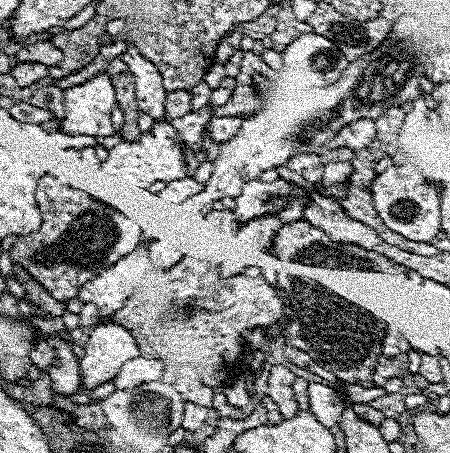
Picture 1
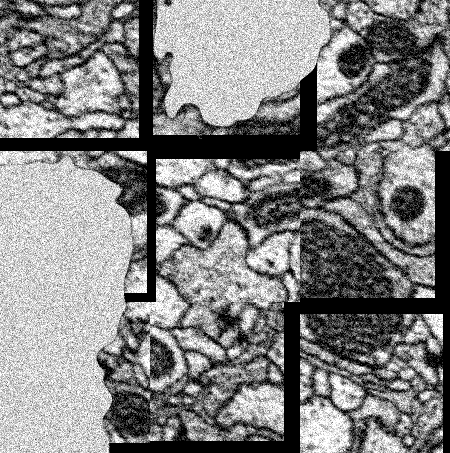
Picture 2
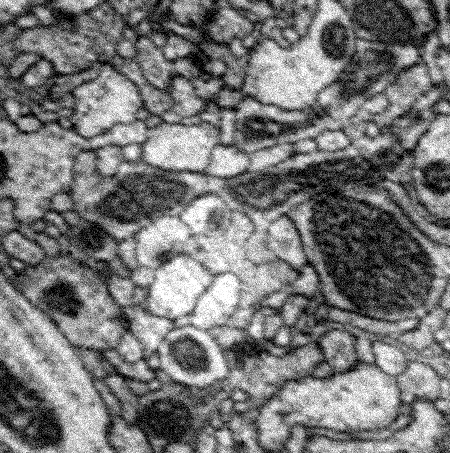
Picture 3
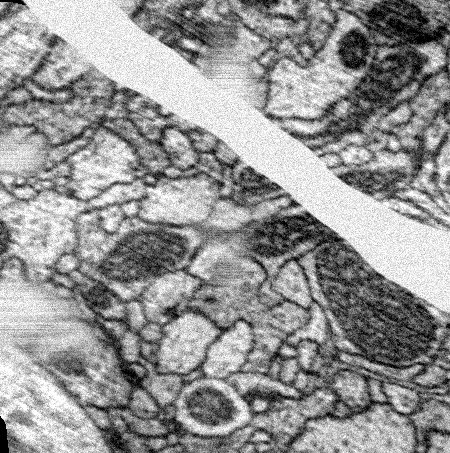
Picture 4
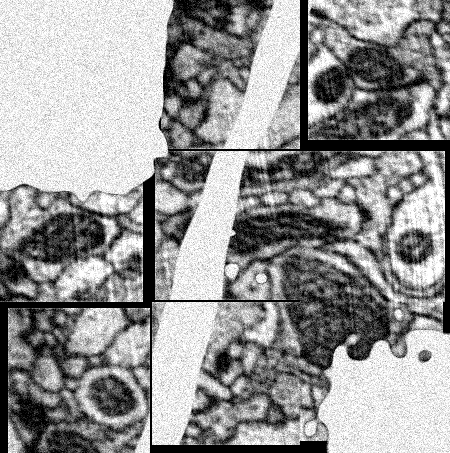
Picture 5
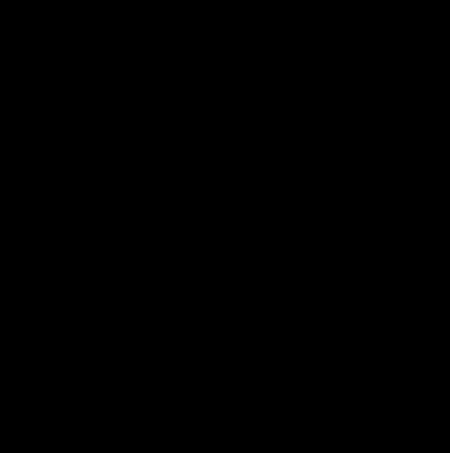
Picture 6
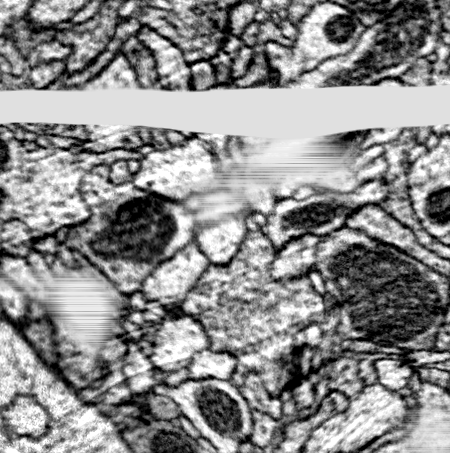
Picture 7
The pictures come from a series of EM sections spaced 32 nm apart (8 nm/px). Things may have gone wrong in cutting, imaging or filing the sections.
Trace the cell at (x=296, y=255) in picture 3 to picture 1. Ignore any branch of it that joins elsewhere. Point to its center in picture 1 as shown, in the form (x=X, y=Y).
(x=255, y=235)

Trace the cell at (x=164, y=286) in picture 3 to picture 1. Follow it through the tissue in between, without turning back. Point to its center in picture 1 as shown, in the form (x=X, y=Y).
(x=111, y=347)

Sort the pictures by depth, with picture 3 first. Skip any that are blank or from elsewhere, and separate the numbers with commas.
3, 4, 5, 2, 7, 1

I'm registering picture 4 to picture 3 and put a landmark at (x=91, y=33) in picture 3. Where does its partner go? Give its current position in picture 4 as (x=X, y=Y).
(x=81, y=100)

